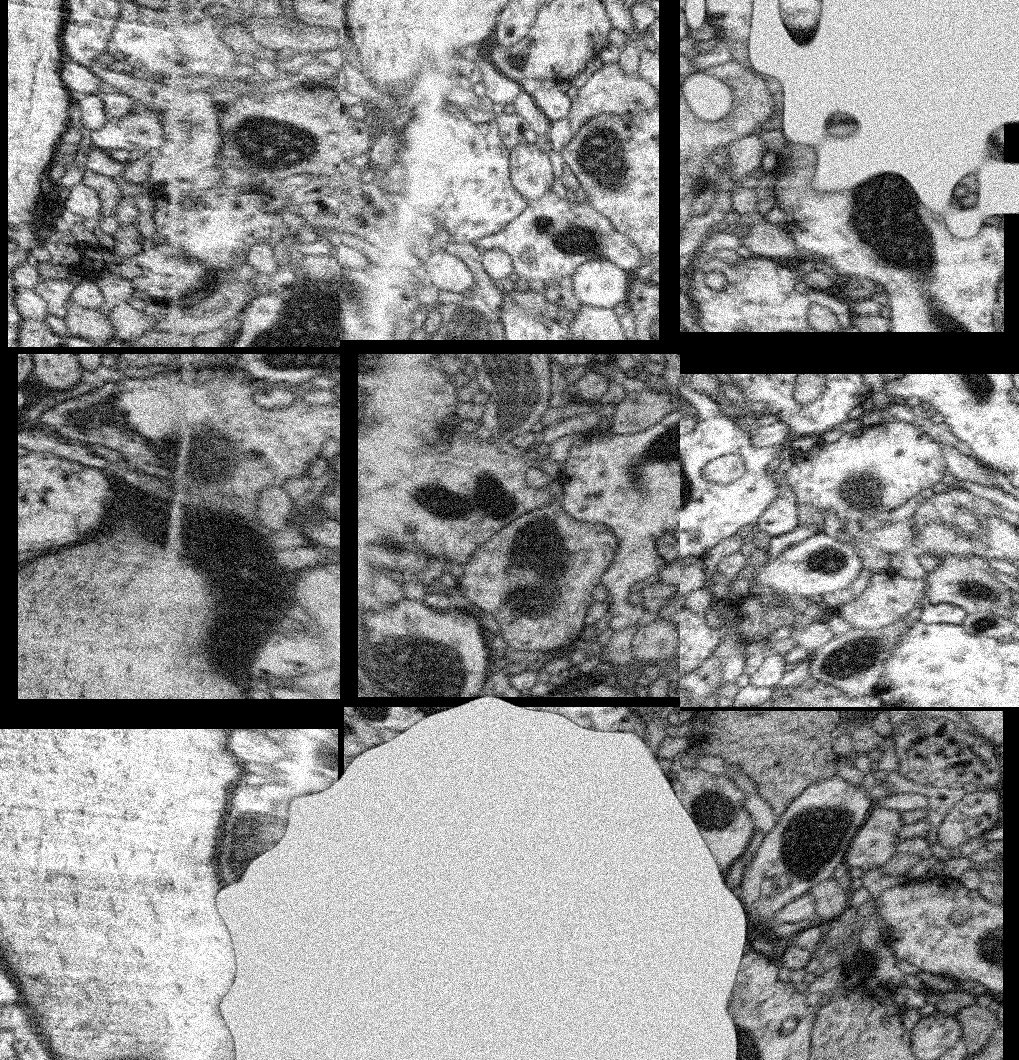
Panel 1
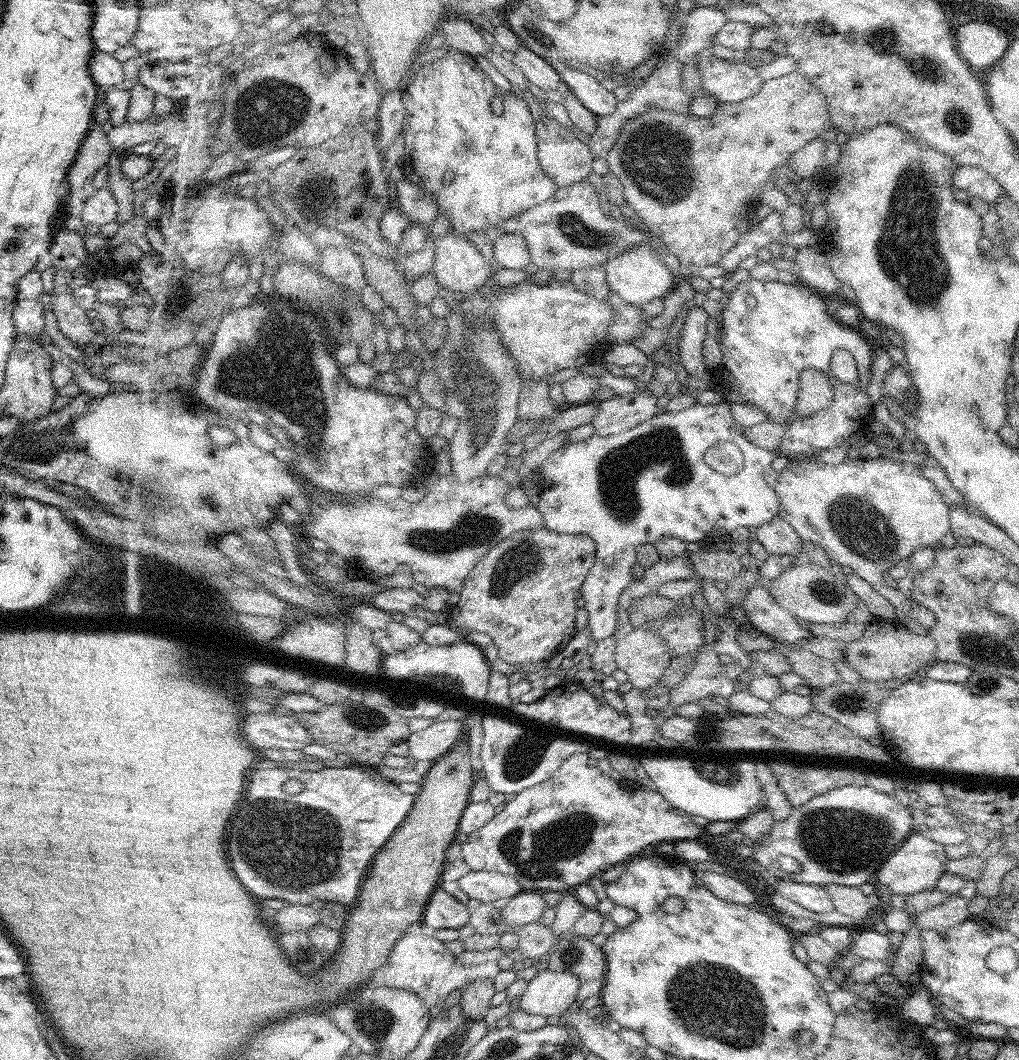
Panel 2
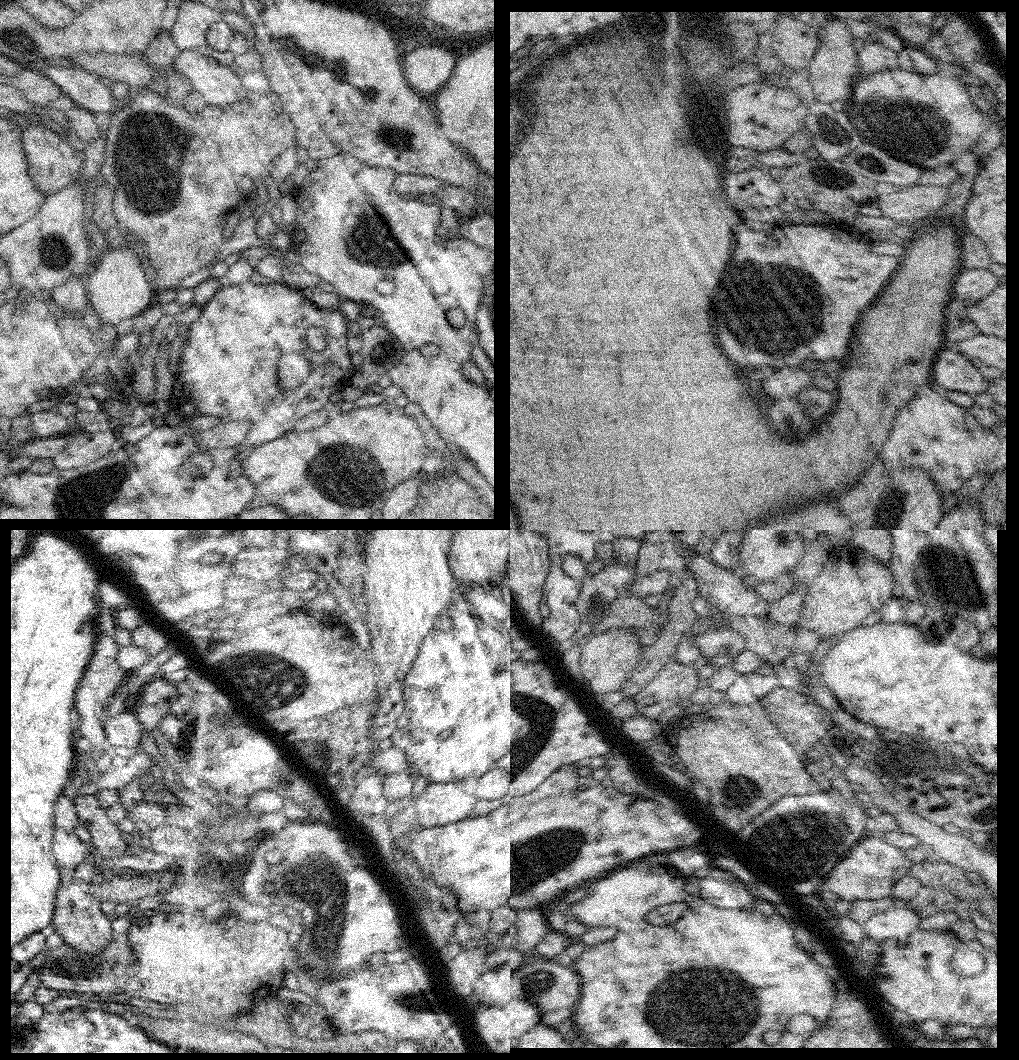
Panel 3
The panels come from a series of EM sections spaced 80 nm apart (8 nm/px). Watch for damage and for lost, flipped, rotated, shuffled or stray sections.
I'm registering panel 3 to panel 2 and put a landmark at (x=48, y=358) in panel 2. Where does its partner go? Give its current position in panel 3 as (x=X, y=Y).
(x=93, y=887)

